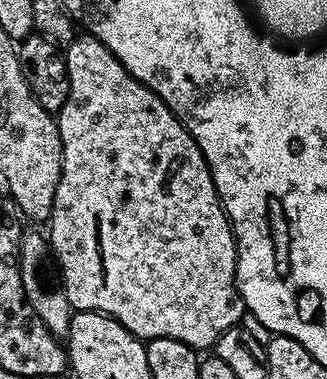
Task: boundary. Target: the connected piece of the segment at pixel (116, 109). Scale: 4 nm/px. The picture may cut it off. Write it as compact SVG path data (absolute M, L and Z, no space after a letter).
M86 33L76 34L75 40L65 48L65 62L69 93L65 105L57 112L59 136L63 142L63 164L49 220L49 247L54 258L55 255L59 258L59 267L63 270L62 290L67 292L75 311L102 311L144 341L169 337L196 349L214 348L221 333L242 320L245 308L239 288L235 286L235 234L231 231L231 220L223 211L211 170L197 141L193 141L169 105L165 105L165 101L161 101L161 97L157 97L157 93L149 90L144 83L134 79L125 65L121 65L121 61L117 61L113 52L97 37Z

